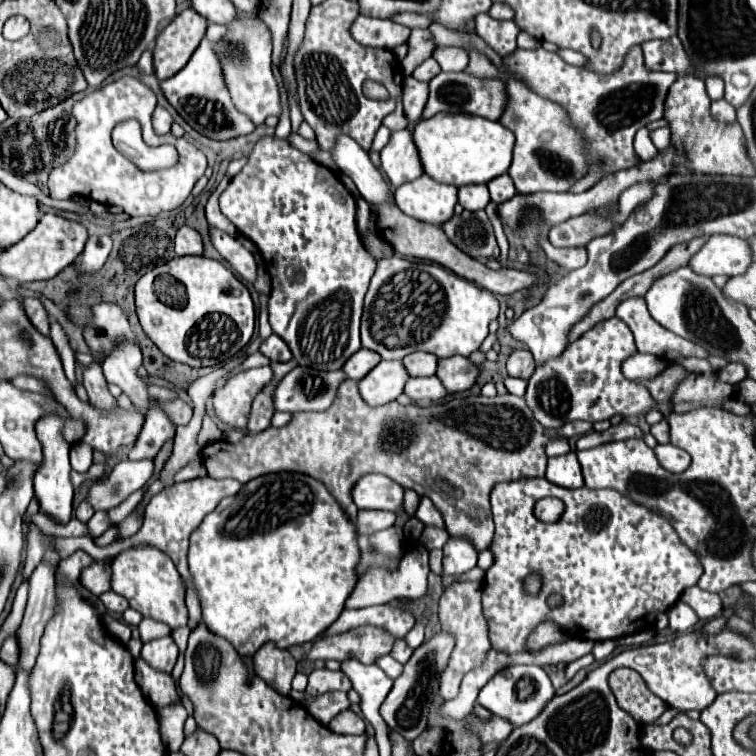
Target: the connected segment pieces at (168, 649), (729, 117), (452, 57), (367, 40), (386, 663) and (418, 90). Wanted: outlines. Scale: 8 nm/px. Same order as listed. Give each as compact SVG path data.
M171 635L159 637L153 641L147 641L141 649L141 657L151 665L161 671L171 673L175 661L177 661L177 645Z
M719 99L719 101L711 103L711 117L719 123L735 123L737 121L735 107L731 103L727 103L725 99Z
M437 47L433 57L443 71L463 71L469 65L469 55L461 47Z
M359 15L351 27L355 41L361 41L367 47L395 49L409 39L409 27L397 25L389 19L375 19Z
M381 655L377 659L377 665L391 677L391 679L397 679L397 675L401 675L403 671L403 665L399 661L395 661L391 655Z
M405 77L405 83L403 83L403 109L405 109L405 117L407 117L409 123L419 121L421 111L427 103L427 93L429 93L427 83L421 83L413 77Z

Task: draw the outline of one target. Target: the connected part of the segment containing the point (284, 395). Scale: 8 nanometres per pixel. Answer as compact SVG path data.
M295 367L289 371L273 391L273 407L275 411L325 411L335 397L339 383L345 379L343 371L317 371L313 367Z

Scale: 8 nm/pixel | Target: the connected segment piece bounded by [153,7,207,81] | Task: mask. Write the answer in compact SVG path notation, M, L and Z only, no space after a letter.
M191 7L183 9L157 37L153 51L155 73L163 81L181 71L199 47L207 31L207 19L203 19Z

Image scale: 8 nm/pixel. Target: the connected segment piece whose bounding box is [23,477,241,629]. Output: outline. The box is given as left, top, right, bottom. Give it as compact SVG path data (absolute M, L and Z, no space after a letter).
M199 477L199 479L193 479L191 481L183 481L183 483L175 483L173 487L167 487L163 489L161 493L157 493L147 509L145 509L145 521L141 525L141 529L131 535L131 537L125 537L125 539L119 539L119 541L113 541L105 547L99 547L95 545L89 537L71 537L71 539L63 539L63 537L49 537L49 535L43 535L35 525L31 525L29 533L27 533L27 559L25 559L25 569L23 569L23 579L27 579L27 575L33 573L33 569L37 567L37 563L41 561L43 557L43 551L45 551L45 543L57 543L57 551L61 555L61 559L73 555L77 549L89 553L91 557L95 559L105 559L105 557L117 557L121 551L127 551L131 547L137 547L137 545L151 545L151 547L157 547L159 551L167 553L177 571L181 573L181 577L185 579L187 583L187 607L189 607L189 629L193 629L199 621L201 621L201 605L199 605L199 597L197 597L197 591L193 587L193 579L191 579L191 573L189 573L189 565L187 565L187 551L189 551L189 535L193 533L193 529L203 521L203 517L207 513L211 513L219 501L227 495L235 495L237 491L241 489L241 483L235 481L235 479L211 479L211 477Z

